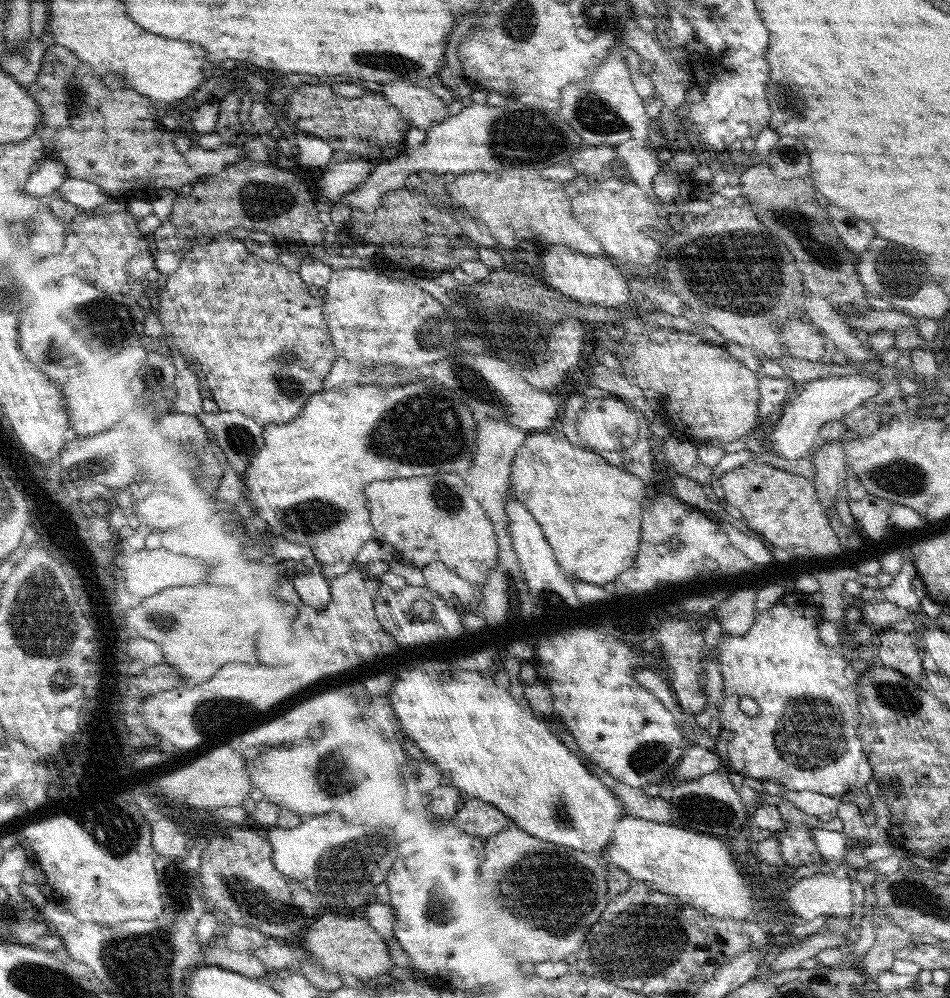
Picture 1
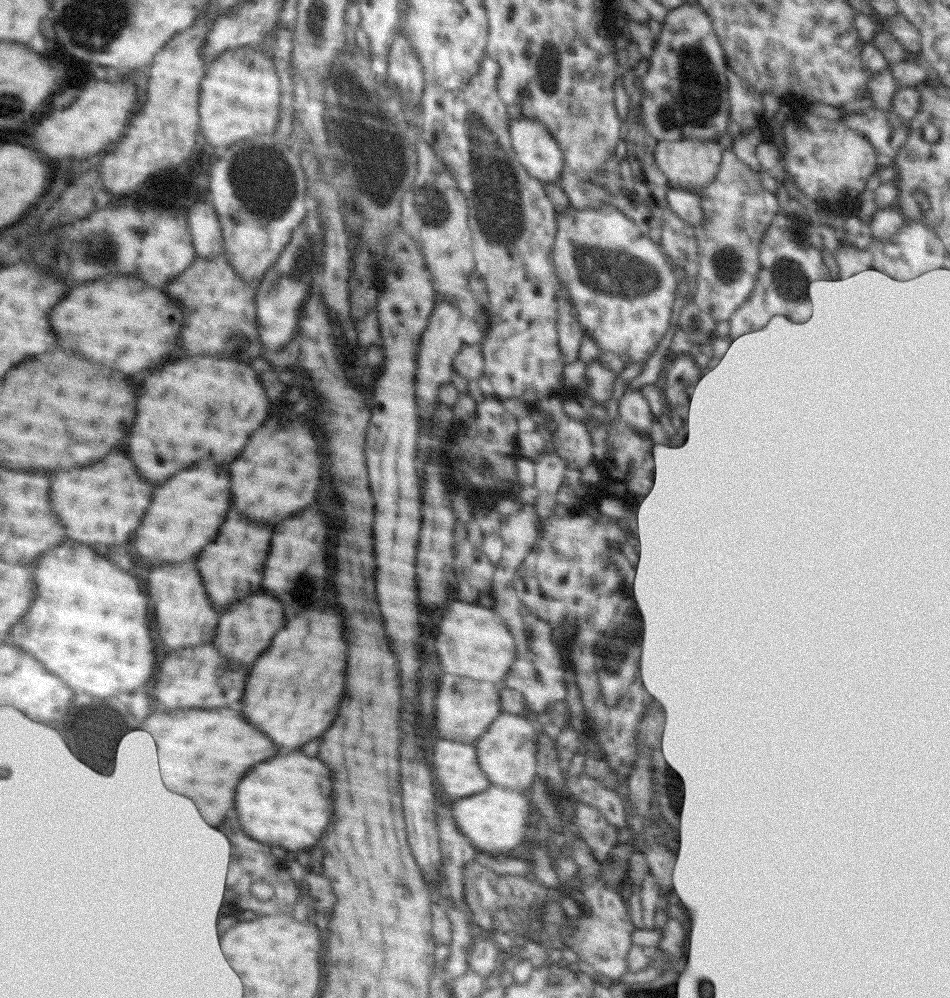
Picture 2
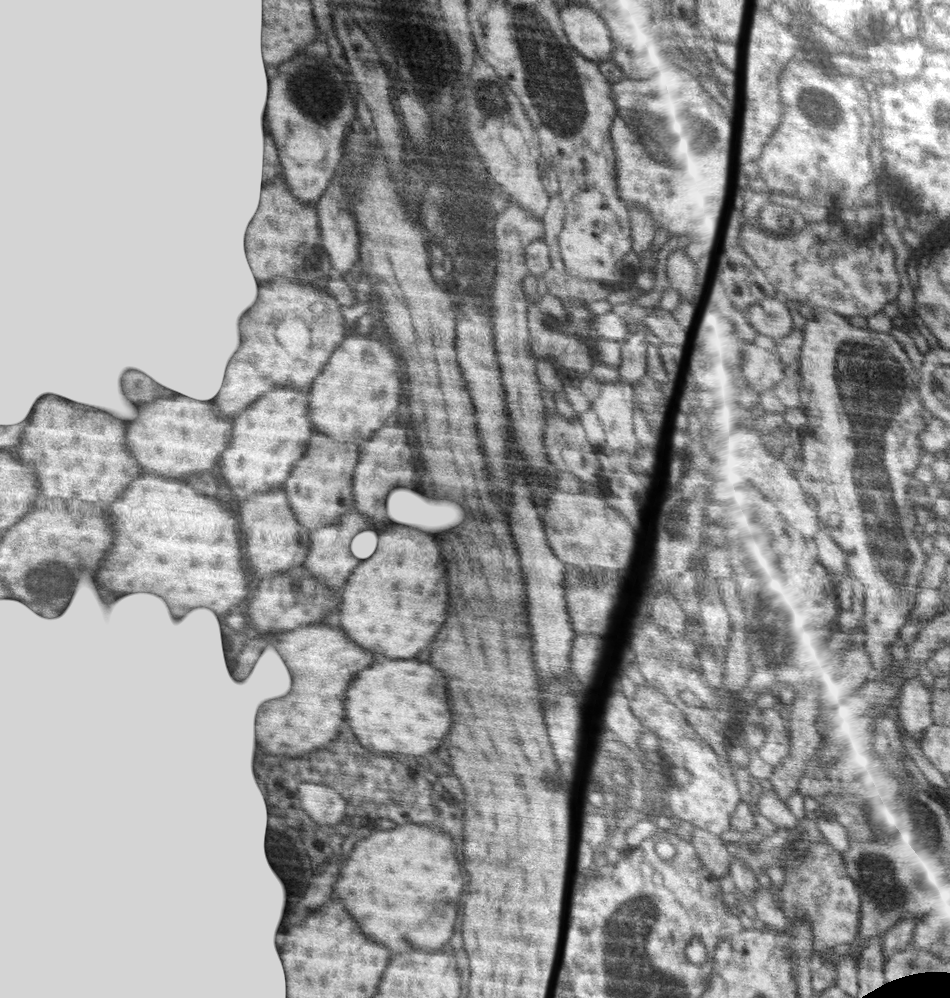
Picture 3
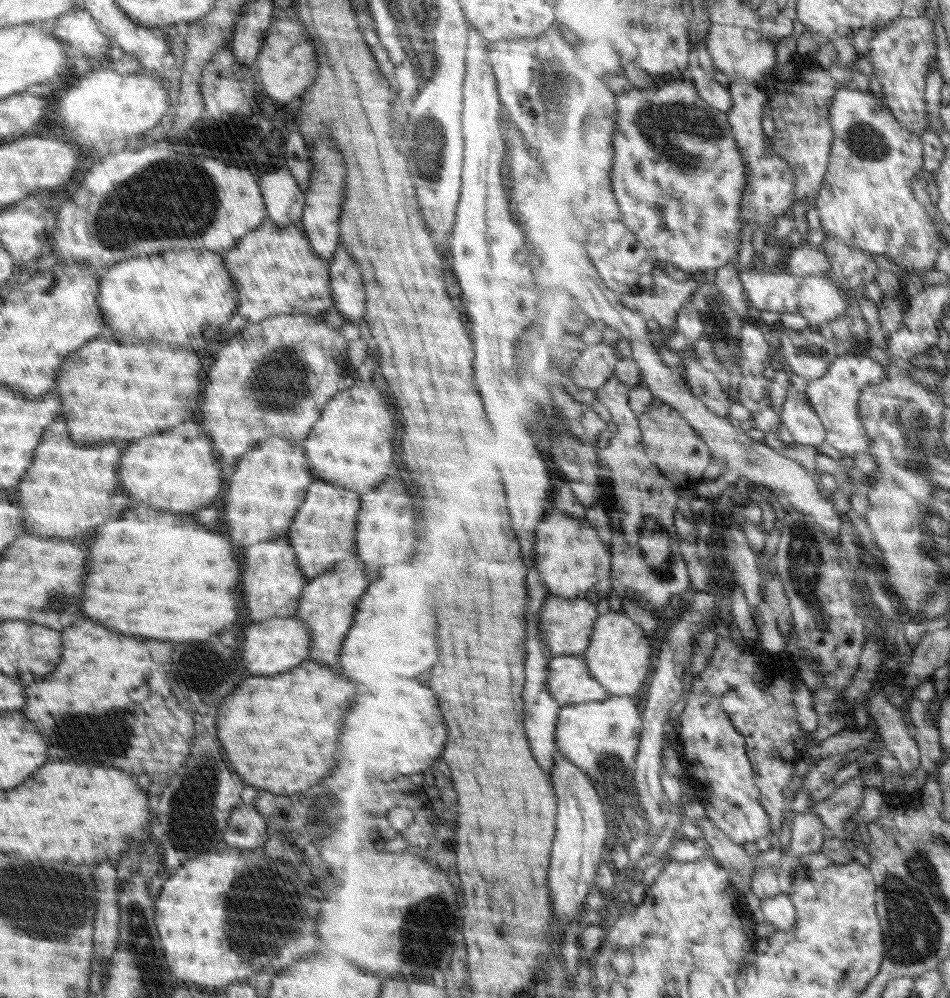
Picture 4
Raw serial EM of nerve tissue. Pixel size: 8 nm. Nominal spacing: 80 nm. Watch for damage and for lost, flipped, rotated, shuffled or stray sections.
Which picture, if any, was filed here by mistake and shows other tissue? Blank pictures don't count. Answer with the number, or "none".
1

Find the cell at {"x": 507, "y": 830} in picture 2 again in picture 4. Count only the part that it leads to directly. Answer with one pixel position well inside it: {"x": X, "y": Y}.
{"x": 601, "y": 738}

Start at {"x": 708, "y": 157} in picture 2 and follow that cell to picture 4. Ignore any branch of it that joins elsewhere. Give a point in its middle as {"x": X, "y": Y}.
{"x": 737, "y": 53}

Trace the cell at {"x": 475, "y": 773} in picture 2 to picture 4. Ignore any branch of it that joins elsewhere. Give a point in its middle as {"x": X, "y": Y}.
{"x": 569, "y": 682}

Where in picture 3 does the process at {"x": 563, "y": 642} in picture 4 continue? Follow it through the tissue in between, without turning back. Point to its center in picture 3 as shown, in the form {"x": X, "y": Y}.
{"x": 599, "y": 598}

